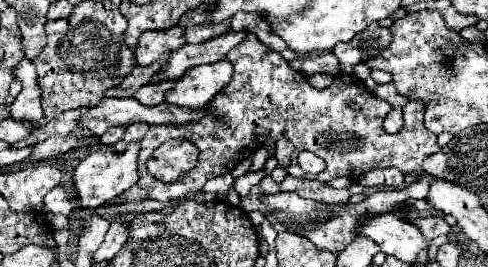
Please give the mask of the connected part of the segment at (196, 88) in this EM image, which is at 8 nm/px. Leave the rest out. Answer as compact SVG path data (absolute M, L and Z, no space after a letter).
M228 59L212 65L198 65L188 69L170 91L166 91L166 101L178 107L202 109L208 105L216 93L220 93L232 79L234 67Z

